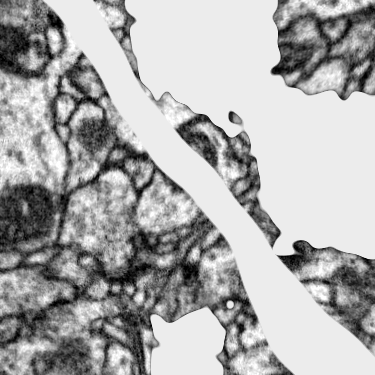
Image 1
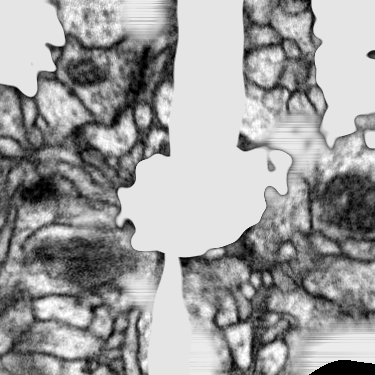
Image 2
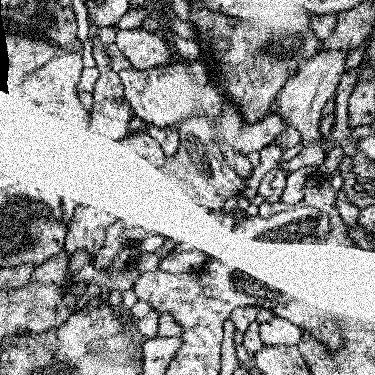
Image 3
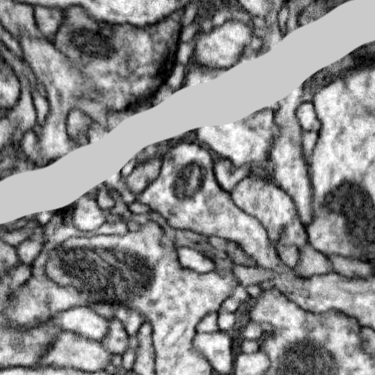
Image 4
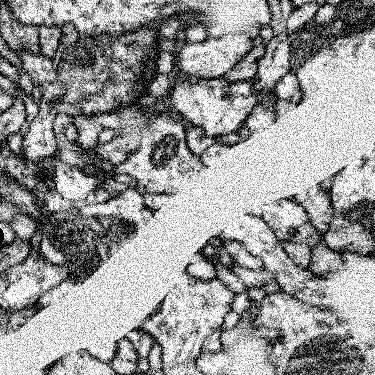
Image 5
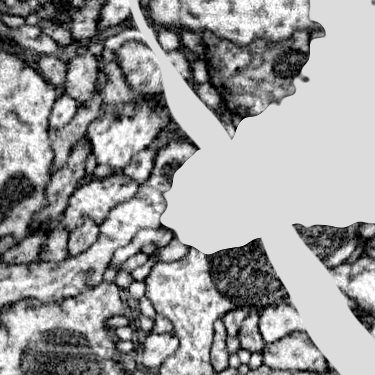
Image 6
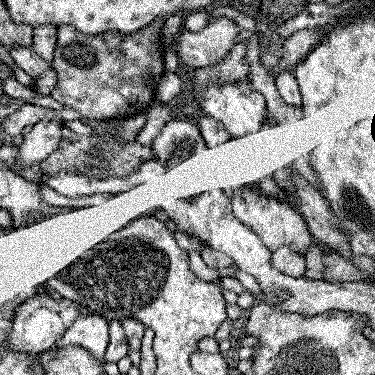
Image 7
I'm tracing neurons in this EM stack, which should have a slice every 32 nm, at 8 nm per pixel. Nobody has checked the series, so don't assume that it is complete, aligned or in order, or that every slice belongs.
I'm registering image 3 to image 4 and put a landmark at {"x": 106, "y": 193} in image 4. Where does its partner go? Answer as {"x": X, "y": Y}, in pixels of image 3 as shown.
{"x": 275, "y": 174}

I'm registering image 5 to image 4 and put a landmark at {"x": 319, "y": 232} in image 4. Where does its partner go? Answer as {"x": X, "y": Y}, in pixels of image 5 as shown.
{"x": 334, "y": 236}

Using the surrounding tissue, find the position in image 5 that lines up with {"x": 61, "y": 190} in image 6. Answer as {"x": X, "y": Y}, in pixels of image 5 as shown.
{"x": 320, "y": 211}

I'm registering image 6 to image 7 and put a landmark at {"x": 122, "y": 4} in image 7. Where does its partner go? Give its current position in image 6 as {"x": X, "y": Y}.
{"x": 248, "y": 15}

